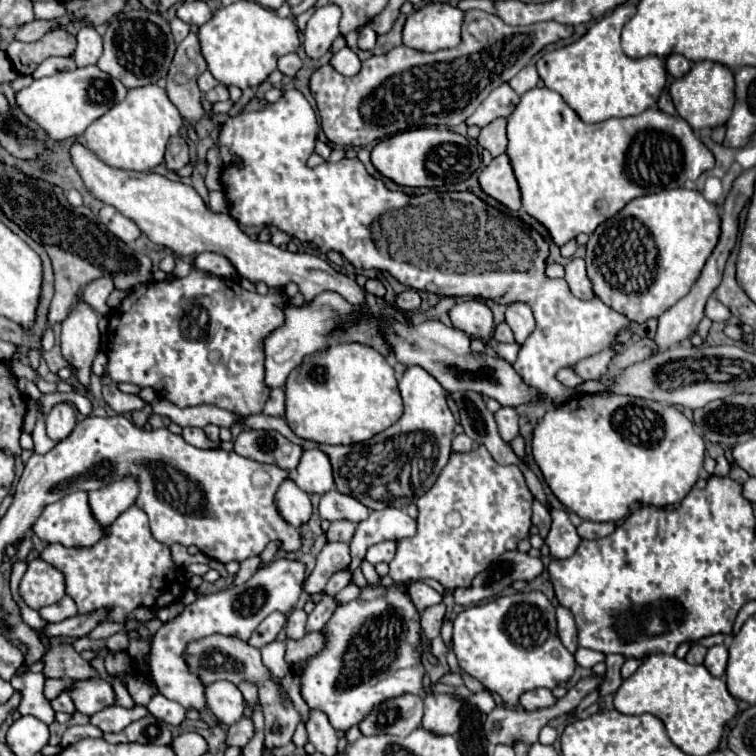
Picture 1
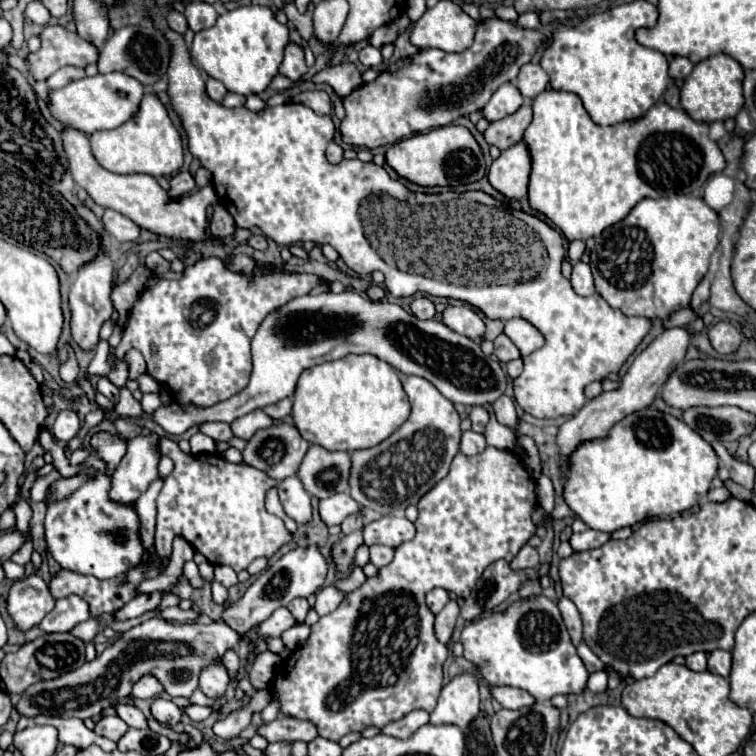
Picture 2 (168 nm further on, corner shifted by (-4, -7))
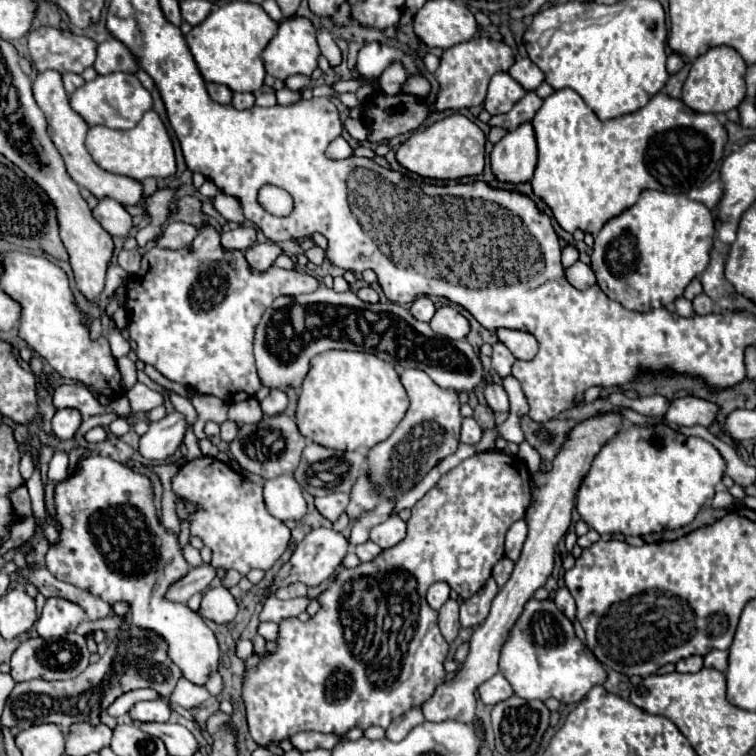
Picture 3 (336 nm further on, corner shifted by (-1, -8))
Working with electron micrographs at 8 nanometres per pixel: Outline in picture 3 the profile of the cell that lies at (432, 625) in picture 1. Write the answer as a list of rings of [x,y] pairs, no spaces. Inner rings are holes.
[[[449,599],[439,609],[439,629],[441,629],[441,635],[445,637],[447,643],[451,643],[457,637],[457,633],[461,629],[461,625],[459,625],[459,603],[457,601]]]

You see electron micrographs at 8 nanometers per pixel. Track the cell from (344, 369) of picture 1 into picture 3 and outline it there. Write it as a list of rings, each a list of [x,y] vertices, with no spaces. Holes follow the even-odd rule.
[[[325,351],[317,357],[313,357],[309,373],[303,379],[301,391],[299,391],[299,403],[297,403],[297,427],[301,435],[317,445],[323,445],[327,449],[337,451],[355,451],[361,447],[373,447],[381,441],[385,441],[403,415],[407,413],[409,397],[399,381],[397,371],[379,357],[371,353],[355,353],[355,351]]]

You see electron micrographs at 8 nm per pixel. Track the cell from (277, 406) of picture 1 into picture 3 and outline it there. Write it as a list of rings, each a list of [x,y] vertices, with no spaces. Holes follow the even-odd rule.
[[[273,389],[273,391],[261,401],[261,409],[263,409],[265,415],[277,415],[277,413],[283,413],[283,411],[287,409],[287,403],[289,403],[287,393]]]

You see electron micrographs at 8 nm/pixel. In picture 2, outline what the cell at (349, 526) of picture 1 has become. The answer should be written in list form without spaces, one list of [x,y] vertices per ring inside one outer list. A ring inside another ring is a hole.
[[[360,508],[358,514],[350,514],[350,516],[342,522],[342,532],[344,532],[344,534],[350,534],[350,532],[362,528],[362,526],[364,526],[364,508]]]

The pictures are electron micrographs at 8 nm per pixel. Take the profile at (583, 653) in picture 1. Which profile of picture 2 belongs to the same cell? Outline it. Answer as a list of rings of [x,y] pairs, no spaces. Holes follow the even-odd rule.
[[[580,642],[578,644],[578,656],[582,658],[582,662],[586,664],[586,668],[588,668],[588,672],[598,672],[598,670],[604,670],[606,666],[604,666],[604,662],[584,644],[584,642]]]

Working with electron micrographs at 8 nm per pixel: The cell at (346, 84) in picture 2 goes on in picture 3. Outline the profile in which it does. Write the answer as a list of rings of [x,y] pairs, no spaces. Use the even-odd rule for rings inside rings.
[[[293,75],[293,77],[289,77],[289,79],[285,81],[285,85],[287,85],[289,89],[293,89],[293,91],[301,91],[301,89],[305,89],[309,83],[311,83],[311,77],[307,77],[307,75]]]

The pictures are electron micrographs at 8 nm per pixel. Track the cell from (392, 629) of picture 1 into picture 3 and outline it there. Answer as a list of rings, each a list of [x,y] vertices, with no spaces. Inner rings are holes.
[[[491,449],[491,451],[481,451],[481,453],[475,453],[471,457],[467,457],[465,461],[461,461],[461,465],[457,469],[453,469],[447,477],[443,477],[443,487],[441,487],[441,481],[429,489],[417,503],[415,507],[411,509],[411,519],[407,521],[407,537],[397,543],[395,547],[391,549],[385,549],[381,555],[377,555],[373,561],[369,563],[361,563],[359,567],[355,569],[341,569],[337,579],[331,583],[331,587],[327,591],[323,591],[319,595],[319,603],[321,603],[321,609],[315,617],[311,617],[307,623],[301,623],[297,617],[295,619],[285,619],[279,623],[279,637],[277,637],[277,651],[275,653],[269,653],[265,655],[263,659],[259,657],[249,657],[245,661],[245,681],[243,681],[243,701],[245,701],[245,709],[247,709],[247,723],[249,723],[249,733],[251,737],[255,739],[257,745],[269,745],[271,741],[281,741],[281,739],[289,739],[293,733],[299,733],[299,731],[319,731],[319,733],[347,733],[349,729],[353,727],[359,727],[359,729],[367,729],[371,725],[379,725],[383,729],[389,727],[389,723],[401,715],[405,715],[409,709],[415,709],[415,707],[421,707],[425,701],[429,701],[429,697],[433,695],[433,689],[437,689],[437,685],[441,685],[447,677],[445,673],[445,657],[447,657],[447,651],[449,651],[449,645],[447,641],[441,637],[439,633],[439,627],[437,627],[437,611],[433,611],[427,601],[425,601],[425,593],[429,589],[429,585],[437,583],[437,581],[445,581],[453,591],[457,591],[461,597],[469,599],[473,593],[477,593],[481,589],[481,585],[491,577],[491,569],[493,565],[505,555],[503,551],[503,543],[505,543],[505,533],[507,529],[525,517],[525,509],[529,507],[529,497],[531,497],[531,475],[527,471],[525,465],[519,463],[519,459],[511,457],[511,455],[505,455],[497,449]],[[455,475],[453,479],[453,489],[447,491],[445,489],[445,483],[447,479]]]

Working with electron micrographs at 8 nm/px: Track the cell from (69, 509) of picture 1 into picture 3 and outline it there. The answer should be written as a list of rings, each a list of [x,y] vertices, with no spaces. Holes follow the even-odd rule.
[[[89,455],[81,459],[75,471],[55,483],[55,519],[61,525],[59,541],[49,545],[47,551],[47,569],[61,581],[71,583],[75,587],[87,589],[89,593],[101,597],[105,603],[113,605],[115,601],[129,601],[131,619],[137,627],[151,629],[159,633],[169,645],[169,657],[183,671],[183,677],[193,685],[205,685],[209,675],[219,669],[219,645],[215,633],[203,623],[199,613],[191,611],[187,603],[169,603],[165,599],[165,591],[171,583],[181,579],[189,565],[183,559],[177,537],[169,533],[155,517],[153,507],[153,489],[151,481],[133,473],[123,463],[117,463],[109,457]]]

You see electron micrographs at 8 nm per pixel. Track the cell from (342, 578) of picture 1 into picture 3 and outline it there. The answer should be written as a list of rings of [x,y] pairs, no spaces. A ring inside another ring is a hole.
[[[391,515],[387,521],[373,527],[369,537],[381,549],[395,547],[397,543],[401,543],[405,539],[405,521],[399,515]]]

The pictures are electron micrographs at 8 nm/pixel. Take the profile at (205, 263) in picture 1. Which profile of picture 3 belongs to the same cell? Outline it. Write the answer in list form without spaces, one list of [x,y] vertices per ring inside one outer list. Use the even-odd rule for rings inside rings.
[[[267,241],[267,243],[257,243],[257,245],[253,245],[253,247],[249,247],[249,249],[245,251],[247,263],[249,263],[253,269],[257,269],[257,271],[269,269],[269,265],[273,265],[273,261],[275,261],[279,255],[281,255],[281,247],[279,247],[277,243],[271,243],[271,241]]]

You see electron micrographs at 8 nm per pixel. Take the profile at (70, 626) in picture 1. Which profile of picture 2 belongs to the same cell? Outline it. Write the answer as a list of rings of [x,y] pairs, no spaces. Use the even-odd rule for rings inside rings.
[[[154,592],[154,594],[146,594],[146,596],[136,596],[132,598],[126,606],[122,606],[116,612],[116,620],[128,620],[128,618],[138,618],[148,610],[154,610],[162,600],[162,592]]]

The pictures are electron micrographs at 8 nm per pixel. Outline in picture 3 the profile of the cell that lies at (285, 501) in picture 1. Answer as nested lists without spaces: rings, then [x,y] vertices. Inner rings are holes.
[[[291,475],[265,481],[263,495],[267,511],[281,521],[299,521],[307,513],[303,489]]]

